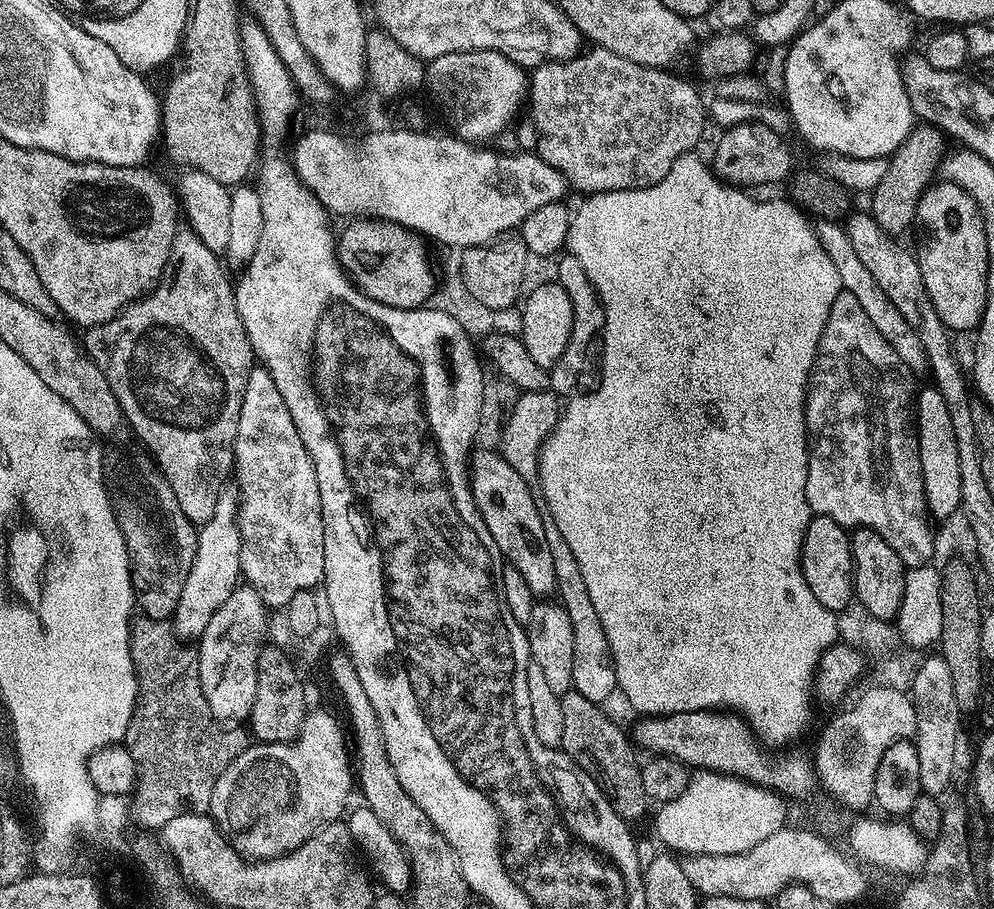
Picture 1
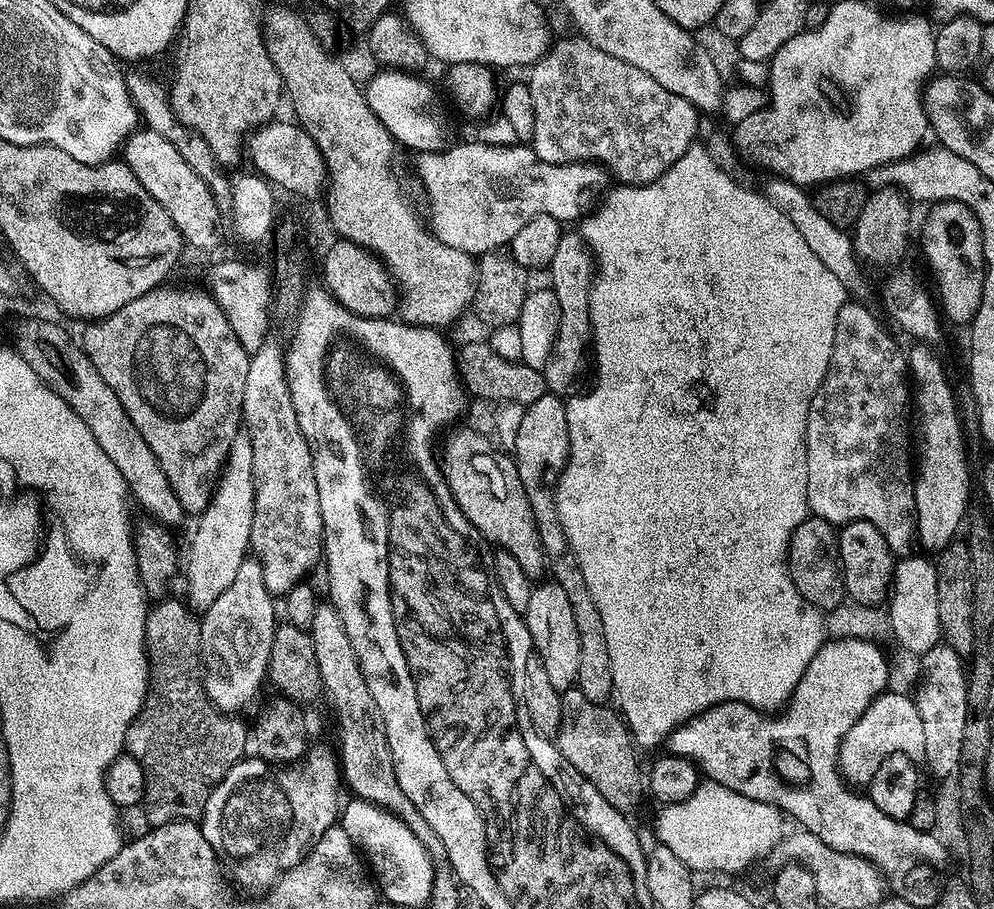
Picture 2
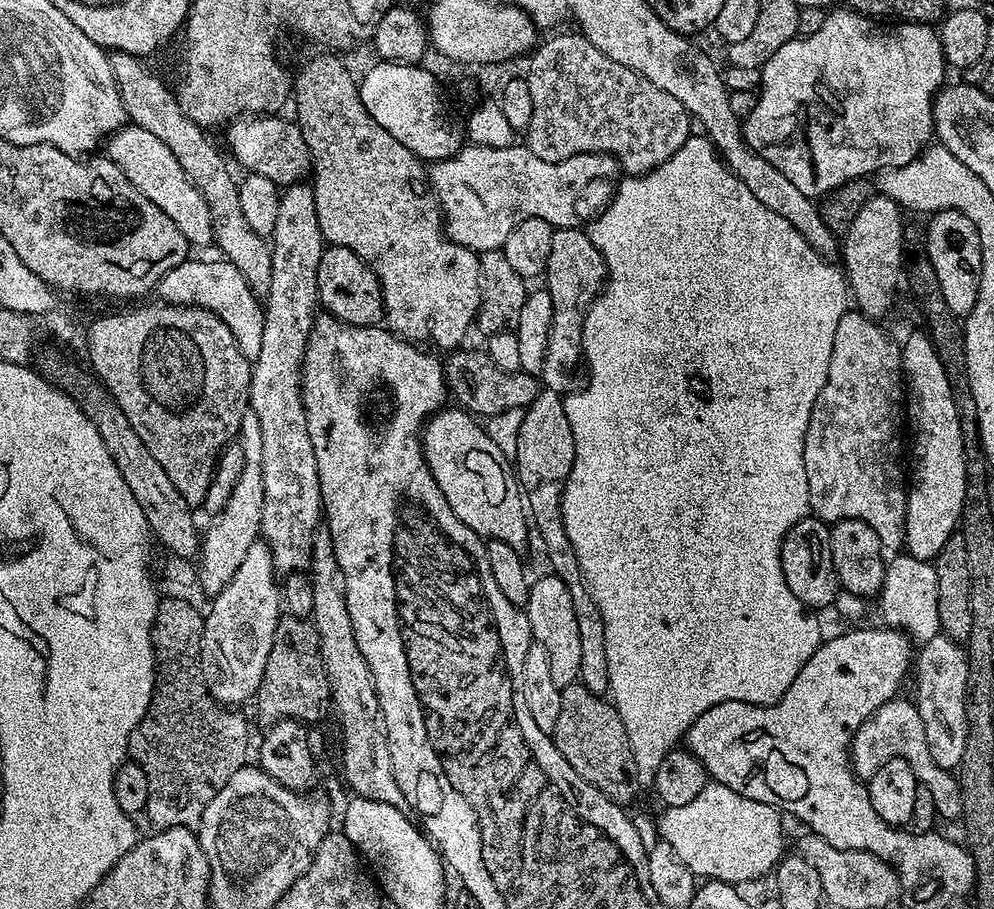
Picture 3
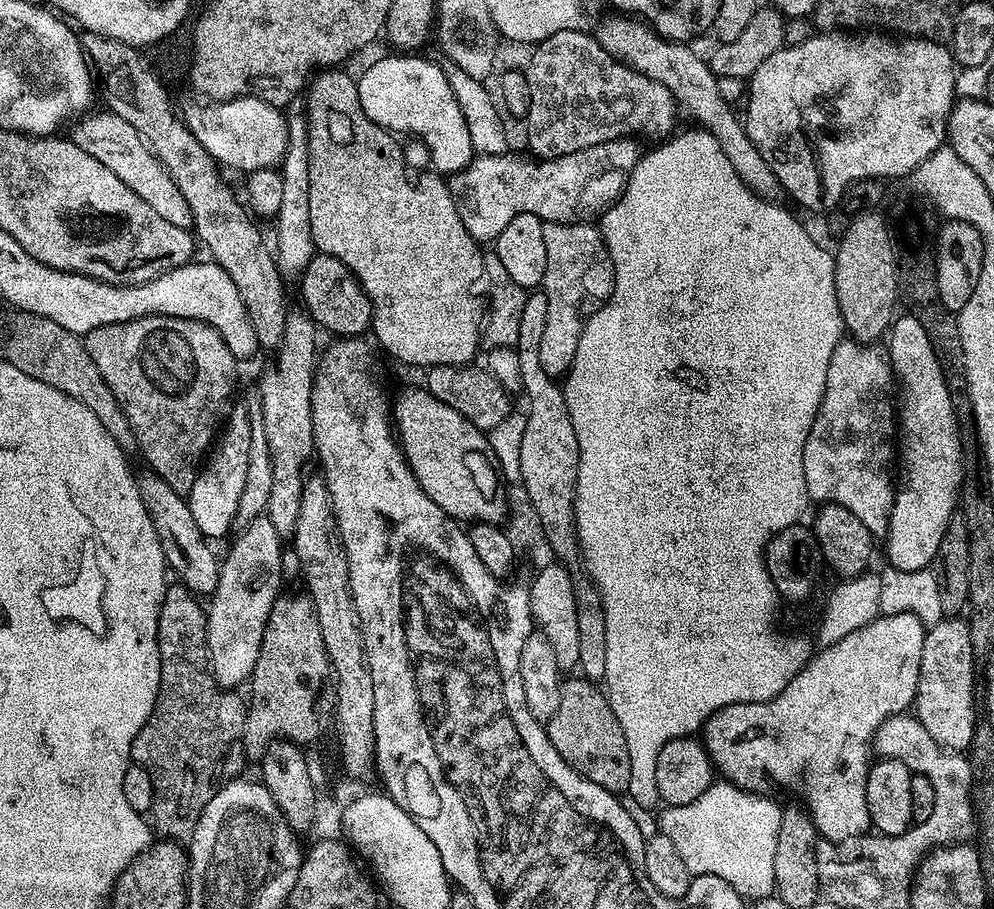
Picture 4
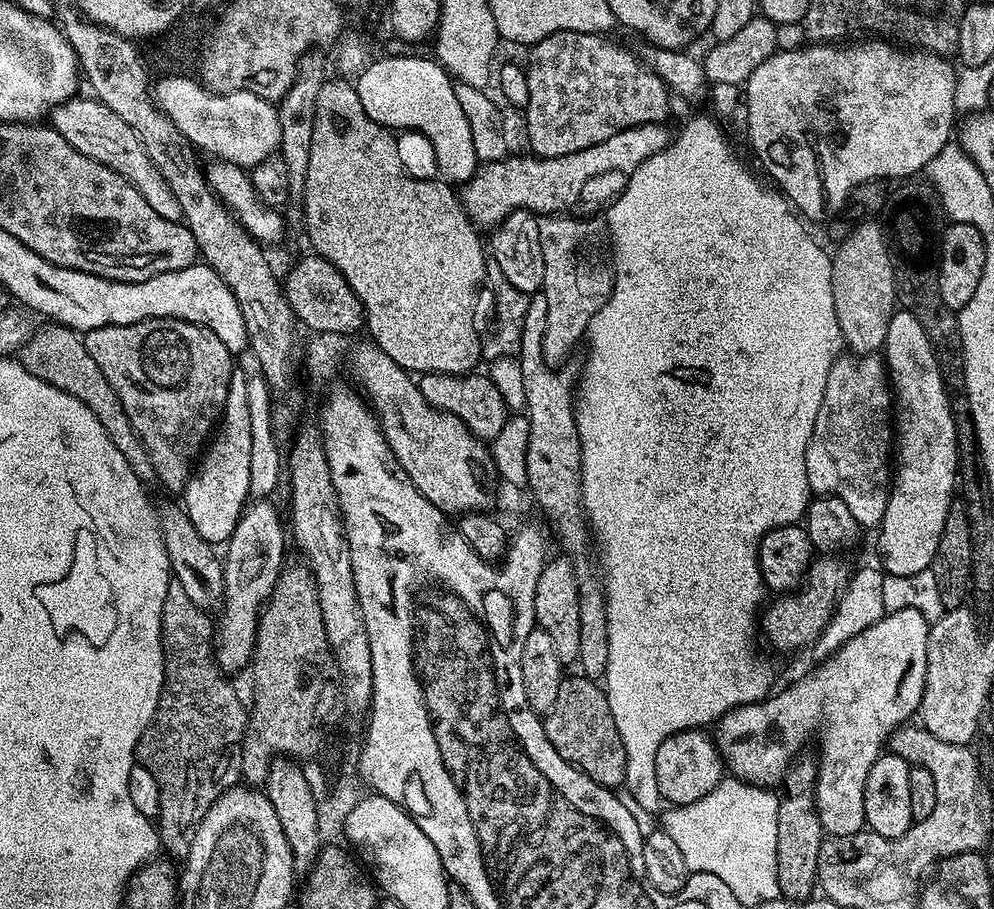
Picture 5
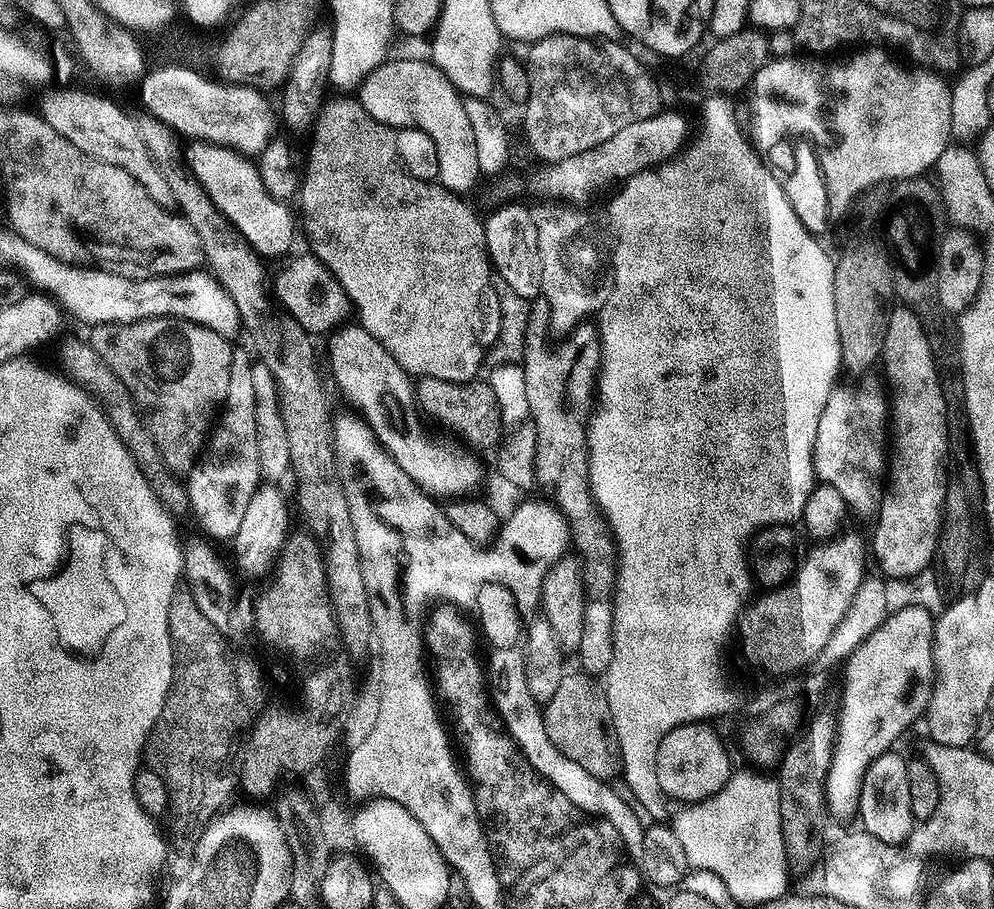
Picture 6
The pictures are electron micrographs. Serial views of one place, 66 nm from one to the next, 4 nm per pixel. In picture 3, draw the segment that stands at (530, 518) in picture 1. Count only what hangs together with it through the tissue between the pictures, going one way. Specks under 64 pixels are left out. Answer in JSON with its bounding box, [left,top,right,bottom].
[422,406,530,549]

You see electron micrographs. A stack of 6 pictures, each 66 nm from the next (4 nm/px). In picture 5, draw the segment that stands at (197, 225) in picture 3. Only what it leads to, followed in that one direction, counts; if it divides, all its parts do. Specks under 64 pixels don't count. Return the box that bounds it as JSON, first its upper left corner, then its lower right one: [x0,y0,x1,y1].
[50,98,183,221]

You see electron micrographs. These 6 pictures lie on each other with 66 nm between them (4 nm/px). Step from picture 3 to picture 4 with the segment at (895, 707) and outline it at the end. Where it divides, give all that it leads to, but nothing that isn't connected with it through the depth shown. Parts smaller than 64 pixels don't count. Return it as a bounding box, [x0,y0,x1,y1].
[874,714,974,853]

